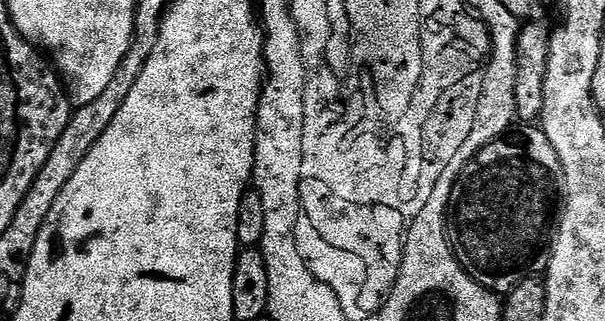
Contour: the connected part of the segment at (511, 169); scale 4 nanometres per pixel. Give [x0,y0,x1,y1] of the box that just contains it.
[446,128,564,296]

